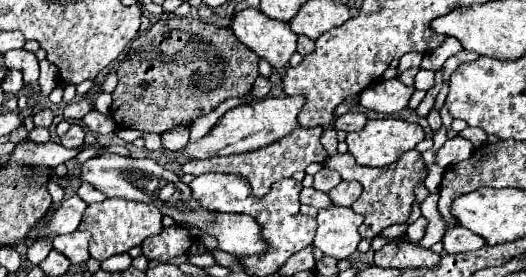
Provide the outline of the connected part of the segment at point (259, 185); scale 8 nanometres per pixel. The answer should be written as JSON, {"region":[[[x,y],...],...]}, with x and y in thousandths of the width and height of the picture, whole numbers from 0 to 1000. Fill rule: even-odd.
{"region":[[[565,458],[557,480],[542,487],[538,502],[530,502],[527,516],[466,552],[466,560],[435,560],[435,567],[405,567],[405,574],[367,574],[344,596],[348,625],[363,625],[363,632],[386,632],[386,625],[451,625],[458,639],[466,639],[477,675],[481,675],[481,704],[496,711],[504,697],[511,697],[511,675],[519,675],[519,661],[553,639],[565,617],[580,617],[584,596],[599,588],[599,581],[618,581],[625,560],[610,523],[610,487],[614,487],[614,458],[595,458],[595,466],[580,466],[580,458]]]}

